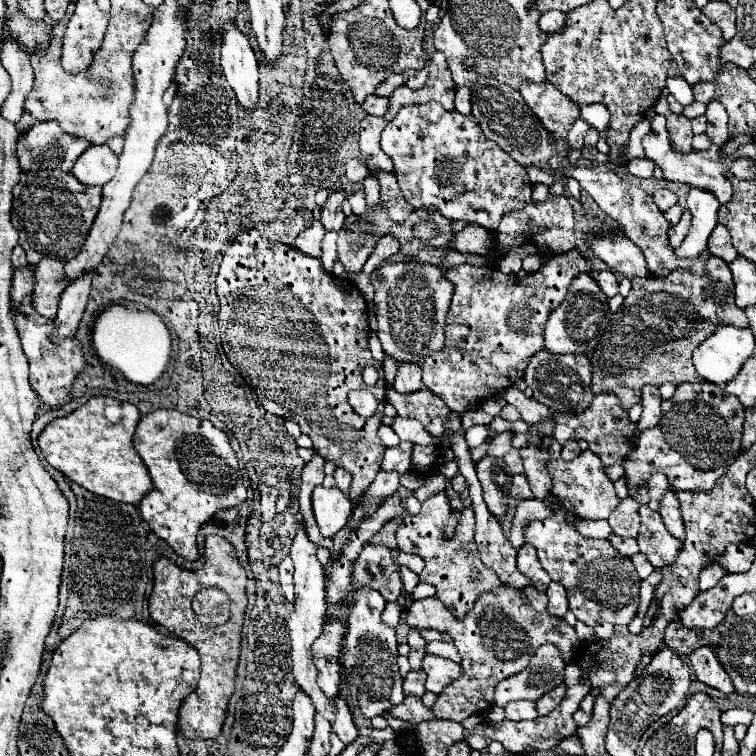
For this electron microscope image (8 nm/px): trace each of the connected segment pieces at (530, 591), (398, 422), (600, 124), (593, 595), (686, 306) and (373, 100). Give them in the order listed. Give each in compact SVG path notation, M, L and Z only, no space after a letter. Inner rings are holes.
M527 587L527 589L523 589L523 593L527 595L527 599L531 601L531 605L537 611L547 611L547 595L545 593L535 591L535 587Z
M395 417L393 431L399 435L399 439L411 441L417 445L443 445L443 439L433 439L431 433L427 433L427 429L419 421L413 421L413 419Z
M583 105L581 119L585 119L601 135L605 135L605 131L609 127L609 115L607 115L607 109L603 105Z
M547 495L543 502L547 503L553 515L545 521L529 523L525 529L525 541L537 549L537 557L551 581L565 587L577 621L583 621L589 627L595 627L599 619L613 625L629 625L637 615L641 585L641 577L637 575L631 559L619 555L607 539L587 539L579 535L573 527L577 517L571 515L571 511L567 511L555 495Z
M711 255L705 275L671 271L663 279L635 277L633 289L611 317L599 347L591 355L593 393L615 393L621 405L631 409L641 401L643 385L661 387L667 381L673 385L705 382L693 365L693 349L701 337L705 339L713 333L713 327L719 325L749 327L745 311L735 305L733 277L723 259ZM695 335L699 339L695 339ZM677 359L683 363L677 363Z
M369 95L365 101L363 101L363 111L369 113L369 115L383 115L387 111L387 105L389 105L389 99L381 99L381 97L375 97L375 95Z

